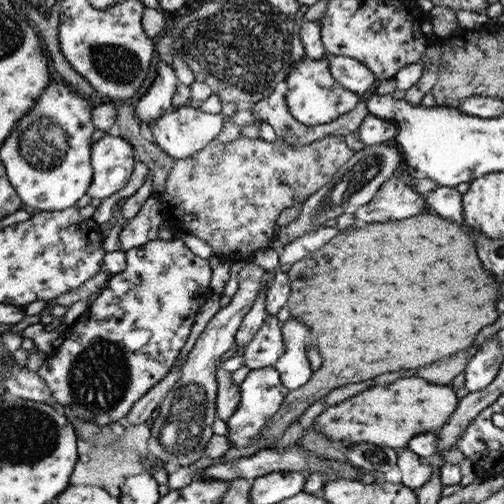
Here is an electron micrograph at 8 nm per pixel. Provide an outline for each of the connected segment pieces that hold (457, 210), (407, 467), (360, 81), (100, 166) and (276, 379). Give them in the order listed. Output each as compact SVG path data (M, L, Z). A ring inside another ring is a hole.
M438 186L434 188L433 192L428 192L423 196L425 206L435 215L441 218L448 219L458 226L462 230L469 229L469 226L465 226L464 212L463 212L463 196L454 187Z
M405 449L397 456L397 466L402 474L401 483L415 491L432 476L432 463L410 449Z
M326 54L325 56L328 60L330 74L344 88L363 96L371 93L376 87L376 76L370 72L370 68L364 66L359 60L333 54Z
M105 135L91 144L93 180L87 195L104 199L127 186L135 166L133 146L121 136Z
M275 365L252 369L240 386L240 402L236 412L230 416L227 429L224 431L229 448L250 446L250 441L258 437L258 433L265 429L272 415L280 410L282 402L290 391L280 380L280 373Z

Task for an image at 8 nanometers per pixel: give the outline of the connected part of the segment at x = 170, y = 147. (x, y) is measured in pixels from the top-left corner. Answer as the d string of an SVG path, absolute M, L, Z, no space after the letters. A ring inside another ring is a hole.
M180 107L169 112L160 114L154 122L150 122L150 128L145 131L149 139L156 143L159 148L171 158L186 159L196 152L201 152L206 145L215 140L222 132L222 126L226 122L226 117L222 113L207 113L193 107Z

